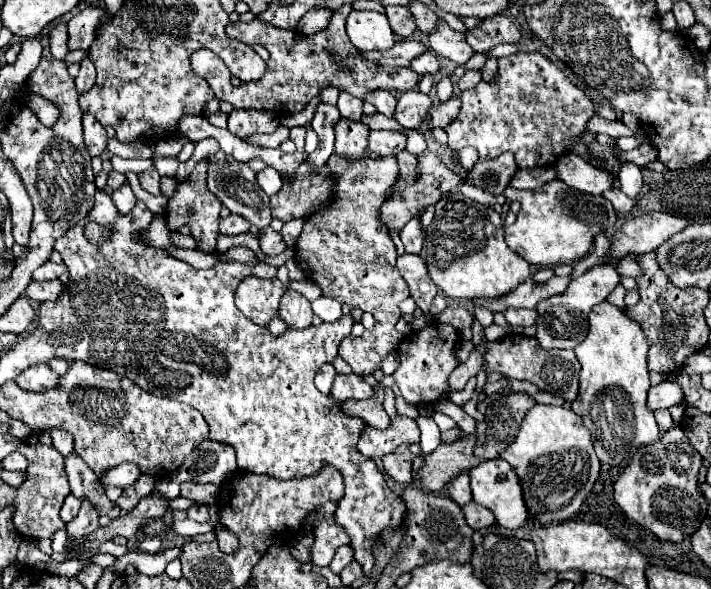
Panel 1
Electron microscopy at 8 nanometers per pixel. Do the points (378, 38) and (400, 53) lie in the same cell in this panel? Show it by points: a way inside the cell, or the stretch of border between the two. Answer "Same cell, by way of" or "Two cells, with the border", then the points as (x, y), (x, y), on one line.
Two cells, with the border (358, 51), (388, 50), (389, 48), (392, 48), (395, 45), (397, 38)

